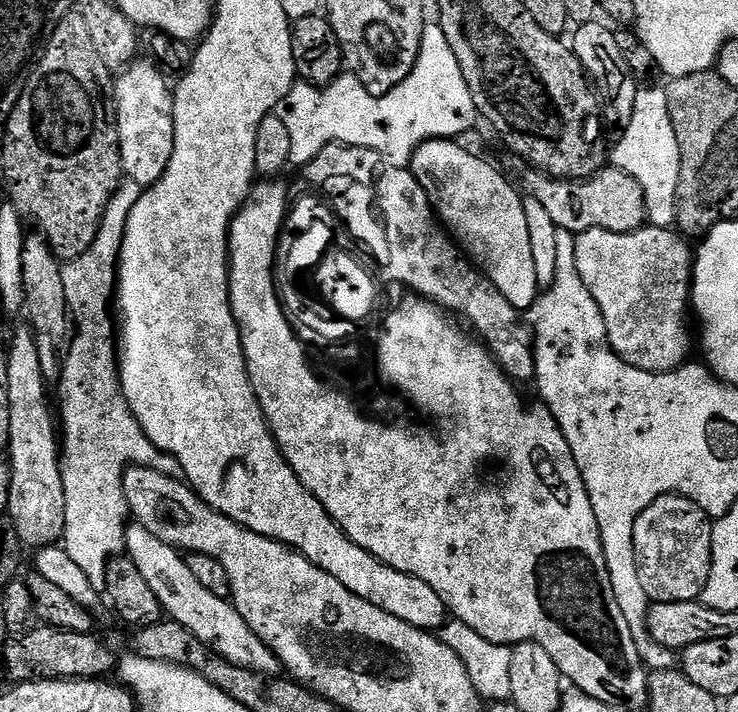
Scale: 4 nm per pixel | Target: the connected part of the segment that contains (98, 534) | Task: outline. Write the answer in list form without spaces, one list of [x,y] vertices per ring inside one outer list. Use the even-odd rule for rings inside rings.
[[[125,179],[116,193],[108,199],[104,217],[100,219],[100,229],[90,242],[90,246],[78,258],[67,261],[62,268],[62,282],[66,286],[66,302],[69,317],[74,318],[74,331],[71,333],[66,349],[66,367],[61,375],[60,414],[58,410],[58,428],[62,433],[62,451],[60,453],[60,473],[66,494],[66,522],[61,536],[62,547],[97,592],[105,586],[105,570],[111,557],[123,553],[125,528],[130,520],[130,509],[123,503],[124,471],[130,466],[158,470],[158,474],[179,477],[178,462],[170,454],[158,450],[134,418],[124,391],[120,388],[120,369],[118,367],[118,328],[114,323],[113,304],[116,294],[116,277],[120,263],[122,238],[126,232],[126,222],[134,202],[138,202],[141,188],[133,180]]]

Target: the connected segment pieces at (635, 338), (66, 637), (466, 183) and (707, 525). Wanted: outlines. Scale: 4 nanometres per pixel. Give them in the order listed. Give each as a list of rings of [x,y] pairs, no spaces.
[[[651,226],[626,234],[595,228],[576,236],[576,269],[602,310],[612,351],[638,370],[672,372],[689,359],[688,347],[694,344],[693,337],[688,337],[694,252],[687,243],[679,231]]]
[[[38,626],[30,634],[19,638],[9,639],[3,645],[4,668],[12,682],[27,682],[30,680],[98,680],[107,677],[108,671],[115,669],[118,664],[117,657],[111,656],[104,649],[102,641],[96,634],[87,632],[71,632],[70,630],[58,630],[57,628],[46,628]]]
[[[455,139],[428,140],[419,144],[412,155],[410,171],[426,190],[428,201],[436,213],[437,220],[450,233],[453,241],[470,257],[473,264],[483,272],[489,280],[514,306],[521,312],[527,313],[542,289],[538,282],[538,273],[534,270],[534,253],[530,247],[530,229],[526,226],[526,212],[524,210],[525,197],[491,164],[488,160],[479,160],[472,152],[467,152]]]
[[[658,498],[634,522],[632,548],[636,552],[638,582],[652,604],[700,600],[712,569],[713,521],[690,498]]]

